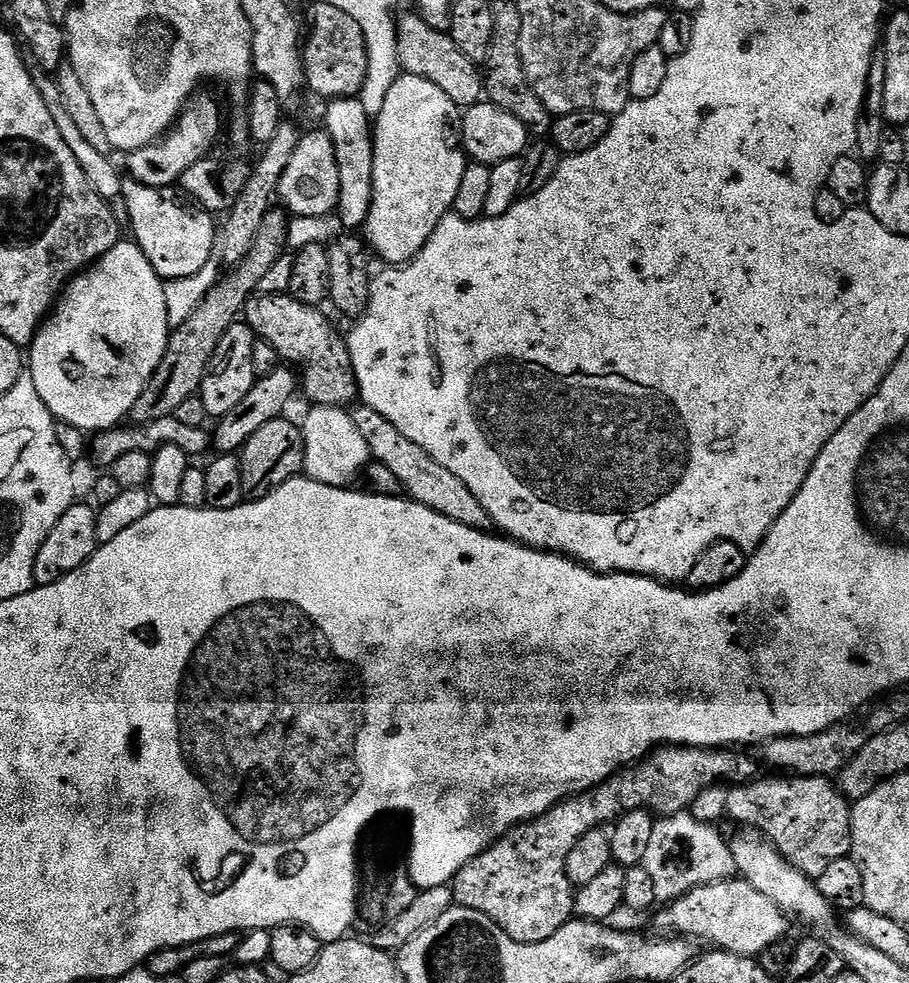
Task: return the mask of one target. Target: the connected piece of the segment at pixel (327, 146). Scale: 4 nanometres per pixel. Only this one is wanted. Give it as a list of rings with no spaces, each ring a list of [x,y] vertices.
[[[305,131],[298,142],[298,150],[294,150],[294,158],[286,165],[286,171],[278,185],[278,200],[281,205],[293,217],[305,216],[306,218],[327,218],[336,212],[336,203],[340,197],[340,163],[336,157],[336,141],[332,139],[327,131],[320,132]]]

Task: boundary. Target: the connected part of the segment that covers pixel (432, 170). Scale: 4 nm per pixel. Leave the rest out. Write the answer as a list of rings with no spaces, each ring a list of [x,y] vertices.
[[[402,74],[396,79],[394,86],[390,86],[390,90],[386,94],[386,103],[382,105],[382,110],[374,118],[372,145],[374,146],[374,194],[366,225],[366,233],[368,232],[366,243],[373,253],[377,252],[385,260],[383,262],[385,265],[399,266],[414,259],[424,249],[430,234],[434,234],[438,222],[442,222],[442,218],[453,211],[452,203],[454,198],[458,198],[458,186],[462,183],[462,174],[466,167],[466,153],[462,147],[461,109],[456,108],[454,102],[450,102],[450,98],[446,98],[445,92],[438,90],[438,86],[434,86],[434,82],[426,82],[426,78]]]

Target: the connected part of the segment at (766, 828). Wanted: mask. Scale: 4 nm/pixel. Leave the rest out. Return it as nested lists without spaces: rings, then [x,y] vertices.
[[[792,776],[780,779],[784,780],[729,787],[727,819],[737,820],[748,827],[745,829],[755,830],[761,837],[767,838],[791,868],[796,868],[806,877],[815,878],[826,870],[826,866],[851,853],[852,804],[829,777]]]

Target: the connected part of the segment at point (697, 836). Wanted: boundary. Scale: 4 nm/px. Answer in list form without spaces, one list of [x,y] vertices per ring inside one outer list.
[[[691,811],[656,820],[642,866],[654,882],[654,894],[661,905],[667,906],[695,888],[722,883],[737,875],[732,845],[720,837],[720,830],[719,827],[698,822]]]

